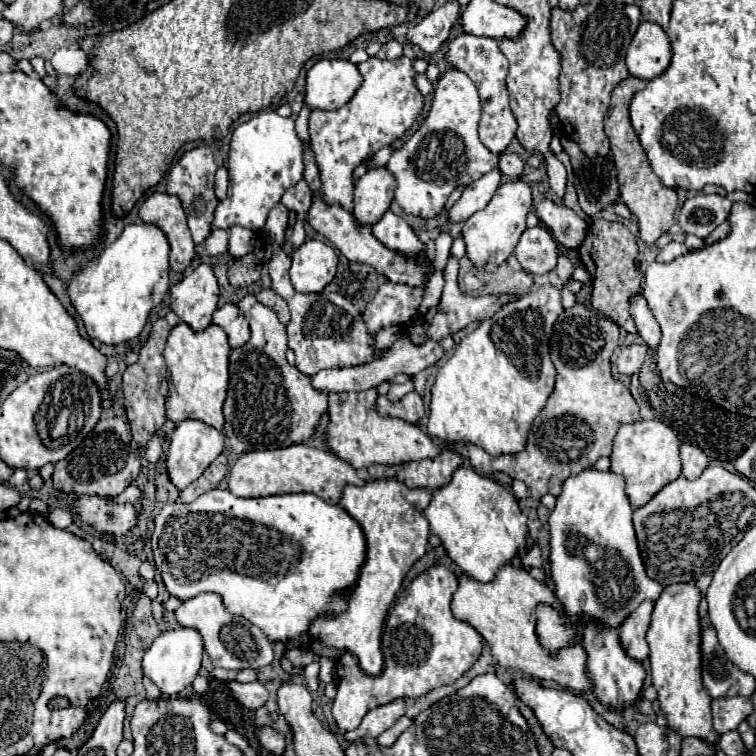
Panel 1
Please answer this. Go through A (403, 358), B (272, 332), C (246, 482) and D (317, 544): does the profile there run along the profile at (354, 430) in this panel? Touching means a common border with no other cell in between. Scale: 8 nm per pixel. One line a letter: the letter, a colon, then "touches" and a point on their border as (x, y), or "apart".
A: touches (340, 392)
B: touches (327, 403)
C: touches (342, 459)
D: apart

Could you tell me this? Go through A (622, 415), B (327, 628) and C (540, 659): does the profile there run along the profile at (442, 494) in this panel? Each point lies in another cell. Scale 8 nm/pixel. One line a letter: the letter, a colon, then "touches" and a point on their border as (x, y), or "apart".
A: touches (479, 472)
B: touches (424, 515)
C: touches (481, 580)

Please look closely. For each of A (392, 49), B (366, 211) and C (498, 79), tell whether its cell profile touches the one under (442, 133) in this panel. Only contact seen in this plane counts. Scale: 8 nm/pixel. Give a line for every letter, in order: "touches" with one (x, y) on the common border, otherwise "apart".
A: apart
B: touches (394, 179)
C: touches (480, 109)

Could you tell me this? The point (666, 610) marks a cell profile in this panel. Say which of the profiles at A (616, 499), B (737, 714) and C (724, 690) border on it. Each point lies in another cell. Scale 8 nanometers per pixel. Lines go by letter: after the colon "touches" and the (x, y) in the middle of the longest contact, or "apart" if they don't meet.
A: touches (659, 594)
B: touches (711, 719)
C: touches (701, 666)

